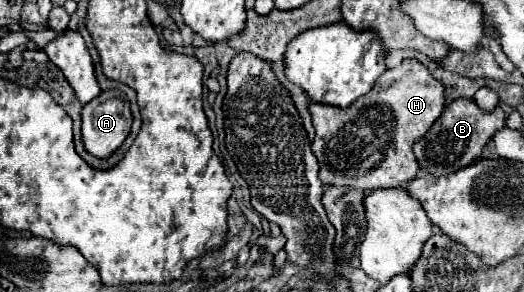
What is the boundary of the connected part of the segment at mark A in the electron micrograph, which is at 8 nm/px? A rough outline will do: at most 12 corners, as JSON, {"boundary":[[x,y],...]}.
{"boundary":[[103,91],[81,111],[83,145],[107,159],[131,129],[129,101]]}

